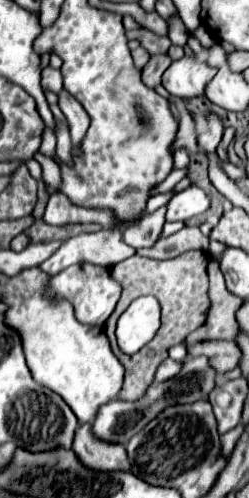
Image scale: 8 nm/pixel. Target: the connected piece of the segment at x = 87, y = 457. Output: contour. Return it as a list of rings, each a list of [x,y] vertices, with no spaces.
[[[81,425],[75,433],[73,451],[83,461],[83,465],[89,465],[89,469],[95,471],[129,471],[129,459],[123,445],[107,445],[93,437],[91,425]]]

